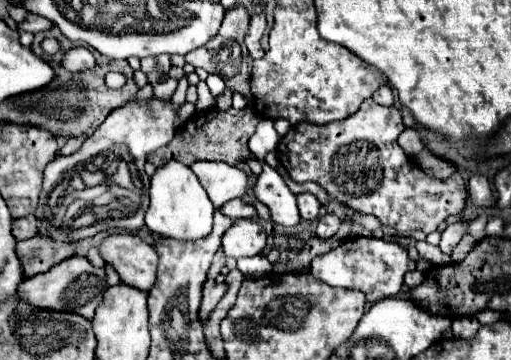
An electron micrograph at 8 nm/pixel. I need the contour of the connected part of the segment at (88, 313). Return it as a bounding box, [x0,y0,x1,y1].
[17,257,107,319]

